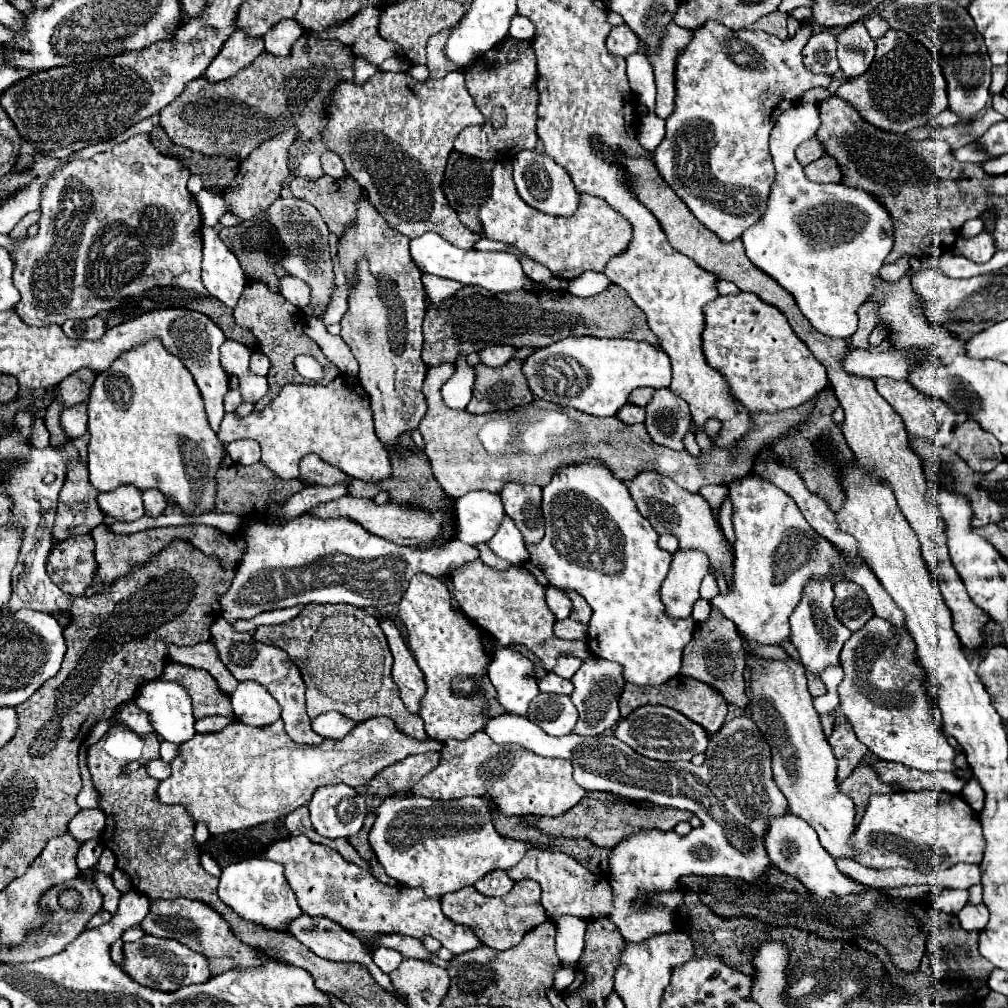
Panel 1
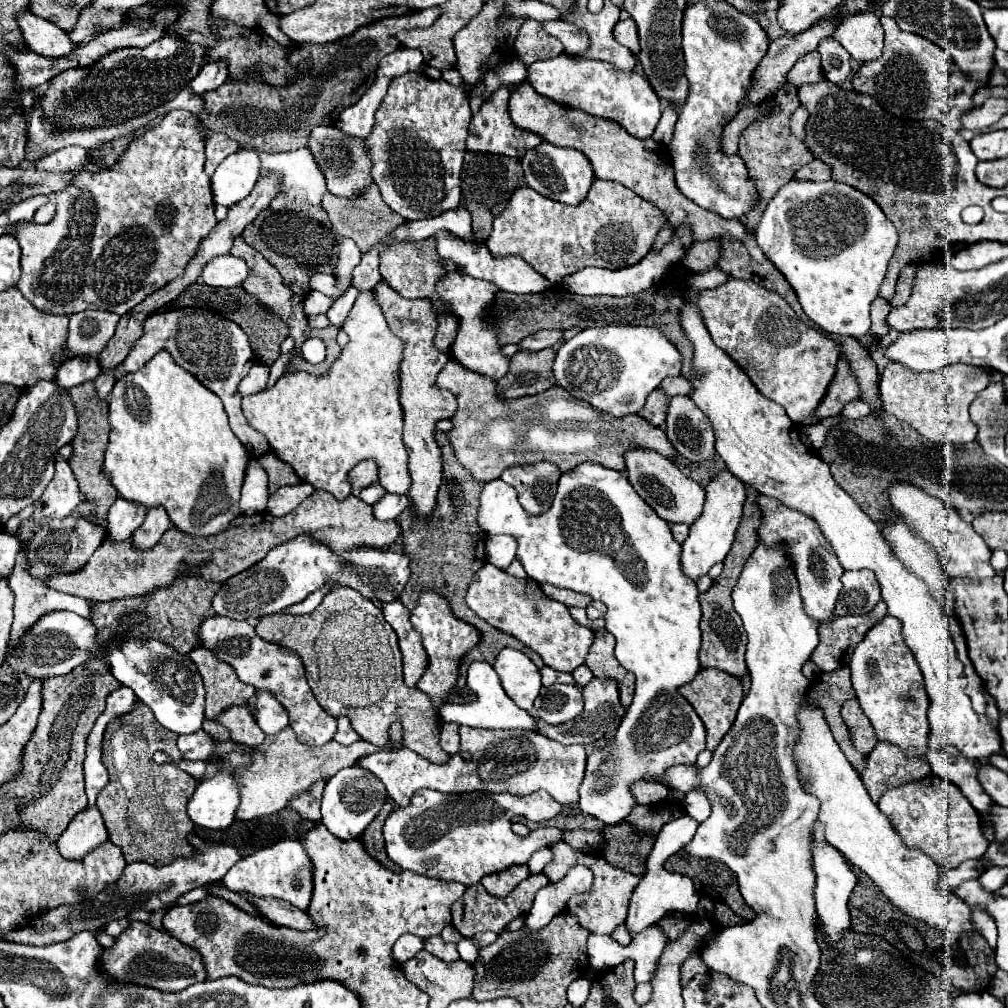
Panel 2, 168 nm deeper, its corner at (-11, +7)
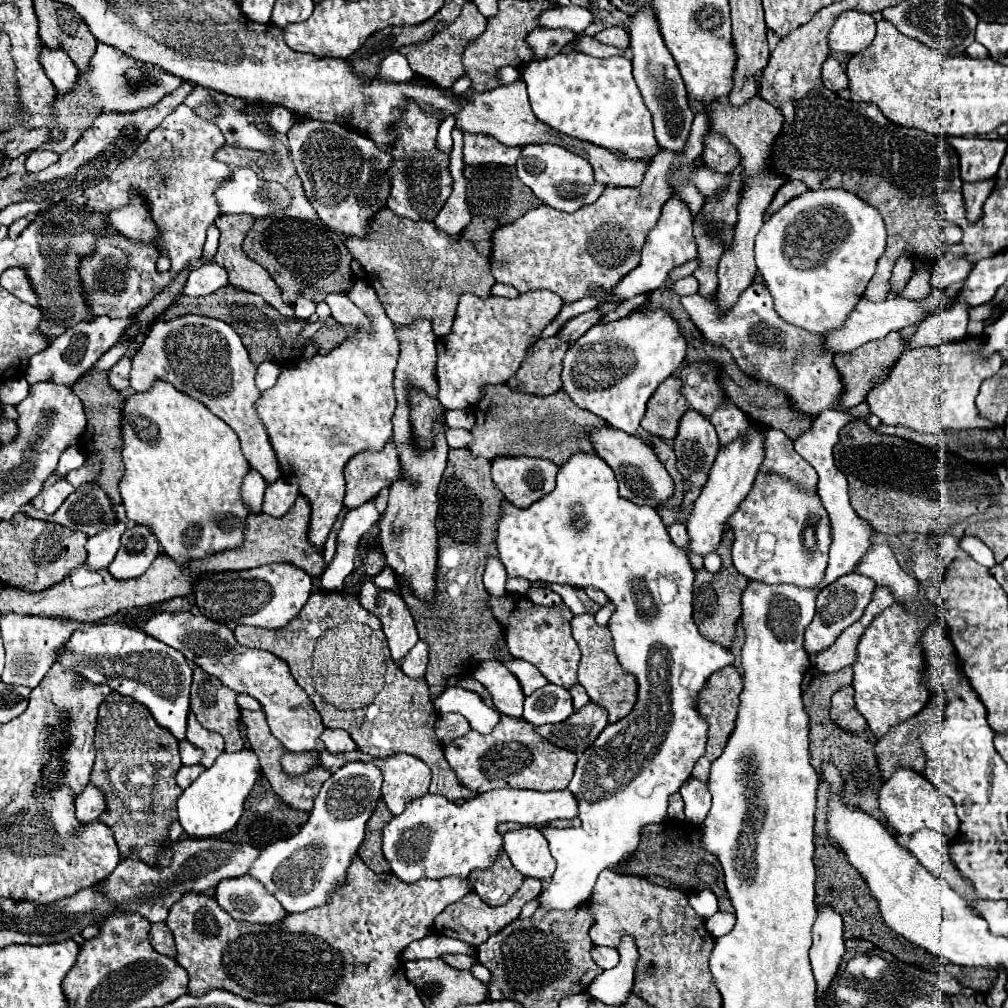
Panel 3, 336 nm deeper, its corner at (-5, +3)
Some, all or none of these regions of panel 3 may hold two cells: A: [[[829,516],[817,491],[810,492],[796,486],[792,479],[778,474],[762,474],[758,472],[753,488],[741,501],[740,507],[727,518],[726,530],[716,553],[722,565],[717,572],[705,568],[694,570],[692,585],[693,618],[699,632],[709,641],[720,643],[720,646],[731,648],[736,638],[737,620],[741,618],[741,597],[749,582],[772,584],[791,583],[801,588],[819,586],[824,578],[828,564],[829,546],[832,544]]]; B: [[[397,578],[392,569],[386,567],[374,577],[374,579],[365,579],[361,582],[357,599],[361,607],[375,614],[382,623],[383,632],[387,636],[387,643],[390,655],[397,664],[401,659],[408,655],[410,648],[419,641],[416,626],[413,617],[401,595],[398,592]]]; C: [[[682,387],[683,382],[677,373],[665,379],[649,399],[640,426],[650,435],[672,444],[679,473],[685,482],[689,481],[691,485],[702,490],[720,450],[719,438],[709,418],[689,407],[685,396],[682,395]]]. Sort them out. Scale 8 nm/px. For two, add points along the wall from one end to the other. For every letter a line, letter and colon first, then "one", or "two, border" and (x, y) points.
A: two, border (726, 529), (733, 536), (730, 547), (732, 564), (749, 581)
B: two, border (373, 579), (382, 589), (396, 589)
C: two, border (690, 408), (680, 417), (676, 435), (671, 442)

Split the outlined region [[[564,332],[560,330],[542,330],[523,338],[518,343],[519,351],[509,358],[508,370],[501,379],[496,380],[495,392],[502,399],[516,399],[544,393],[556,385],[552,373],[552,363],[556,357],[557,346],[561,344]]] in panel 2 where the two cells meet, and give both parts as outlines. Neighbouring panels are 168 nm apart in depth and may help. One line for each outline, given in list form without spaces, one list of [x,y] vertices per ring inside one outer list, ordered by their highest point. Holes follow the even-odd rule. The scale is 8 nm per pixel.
[[[542,330],[523,338],[518,343],[520,351],[535,352],[545,348],[554,348],[561,344],[564,332],[560,330]]]
[[[557,347],[541,351],[517,351],[509,358],[508,370],[496,380],[495,392],[502,399],[516,399],[544,393],[556,385],[552,363]]]

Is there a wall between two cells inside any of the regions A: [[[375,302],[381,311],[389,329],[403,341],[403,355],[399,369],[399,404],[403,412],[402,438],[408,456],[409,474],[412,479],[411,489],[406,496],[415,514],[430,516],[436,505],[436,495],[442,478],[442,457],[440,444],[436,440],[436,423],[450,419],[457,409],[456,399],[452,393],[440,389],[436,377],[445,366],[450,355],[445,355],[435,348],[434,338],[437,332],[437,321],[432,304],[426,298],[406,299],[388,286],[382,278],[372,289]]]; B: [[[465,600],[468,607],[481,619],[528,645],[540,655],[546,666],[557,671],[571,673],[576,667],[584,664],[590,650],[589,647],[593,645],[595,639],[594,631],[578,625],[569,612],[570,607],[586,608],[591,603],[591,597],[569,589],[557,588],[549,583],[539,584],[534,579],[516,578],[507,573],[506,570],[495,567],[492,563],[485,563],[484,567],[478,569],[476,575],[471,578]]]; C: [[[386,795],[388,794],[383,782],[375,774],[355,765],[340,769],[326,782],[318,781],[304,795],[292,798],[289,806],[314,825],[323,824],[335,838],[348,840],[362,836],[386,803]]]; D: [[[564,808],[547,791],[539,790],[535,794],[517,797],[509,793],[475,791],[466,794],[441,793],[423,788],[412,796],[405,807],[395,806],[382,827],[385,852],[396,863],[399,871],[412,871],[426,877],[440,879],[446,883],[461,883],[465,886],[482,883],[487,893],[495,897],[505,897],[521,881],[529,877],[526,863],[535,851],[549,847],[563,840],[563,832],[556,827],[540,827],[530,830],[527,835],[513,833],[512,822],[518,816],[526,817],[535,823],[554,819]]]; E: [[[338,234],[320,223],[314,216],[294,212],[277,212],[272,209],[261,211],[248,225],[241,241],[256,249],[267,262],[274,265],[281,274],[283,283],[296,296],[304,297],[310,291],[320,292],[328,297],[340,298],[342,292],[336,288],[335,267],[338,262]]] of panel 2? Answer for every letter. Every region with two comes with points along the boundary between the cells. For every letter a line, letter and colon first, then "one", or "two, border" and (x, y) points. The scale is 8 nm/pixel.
A: one
B: two, border (540, 584), (541, 590), (548, 598), (558, 600), (568, 608)
C: two, border (326, 782), (322, 790), (319, 806), (320, 823)
D: two, border (525, 864), (512, 864), (503, 870), (487, 874), (481, 881)
E: two, border (333, 274), (320, 271), (313, 273), (308, 280), (311, 290)

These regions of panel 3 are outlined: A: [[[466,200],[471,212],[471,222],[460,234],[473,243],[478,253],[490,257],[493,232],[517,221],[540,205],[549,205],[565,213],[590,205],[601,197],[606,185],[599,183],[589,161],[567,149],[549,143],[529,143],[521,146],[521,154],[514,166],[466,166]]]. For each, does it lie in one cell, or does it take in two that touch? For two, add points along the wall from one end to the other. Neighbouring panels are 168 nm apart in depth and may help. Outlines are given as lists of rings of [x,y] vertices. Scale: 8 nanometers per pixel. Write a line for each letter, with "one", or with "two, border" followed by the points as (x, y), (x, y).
A: two, border (514, 165), (518, 178), (543, 203)

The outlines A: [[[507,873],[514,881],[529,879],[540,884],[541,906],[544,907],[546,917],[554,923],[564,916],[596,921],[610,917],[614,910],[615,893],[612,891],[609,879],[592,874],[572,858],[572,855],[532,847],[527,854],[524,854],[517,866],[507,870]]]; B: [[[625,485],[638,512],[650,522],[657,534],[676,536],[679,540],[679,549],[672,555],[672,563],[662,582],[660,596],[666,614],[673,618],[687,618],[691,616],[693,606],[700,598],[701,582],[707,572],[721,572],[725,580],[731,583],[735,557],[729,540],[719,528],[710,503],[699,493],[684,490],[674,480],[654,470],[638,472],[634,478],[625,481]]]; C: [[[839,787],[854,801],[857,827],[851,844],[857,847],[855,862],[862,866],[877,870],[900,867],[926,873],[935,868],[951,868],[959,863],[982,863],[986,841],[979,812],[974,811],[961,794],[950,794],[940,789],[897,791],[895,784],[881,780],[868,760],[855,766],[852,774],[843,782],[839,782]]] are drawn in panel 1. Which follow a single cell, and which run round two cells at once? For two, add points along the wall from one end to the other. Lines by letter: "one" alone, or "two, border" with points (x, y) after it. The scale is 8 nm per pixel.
A: one
B: two, border (679, 548), (700, 549), (707, 556), (711, 570)
C: two, border (896, 791), (874, 793), (868, 799), (865, 812), (858, 823)

